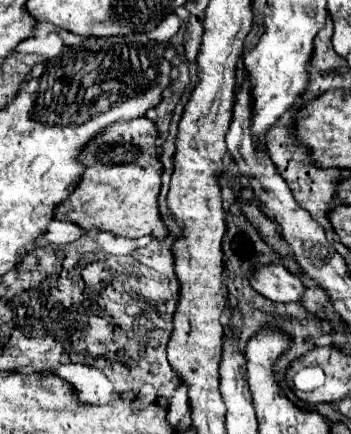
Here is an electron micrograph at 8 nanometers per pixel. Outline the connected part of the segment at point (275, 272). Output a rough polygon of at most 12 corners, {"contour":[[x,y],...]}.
{"contour":[[282,264],[252,276],[274,302],[300,302],[306,286]]}

